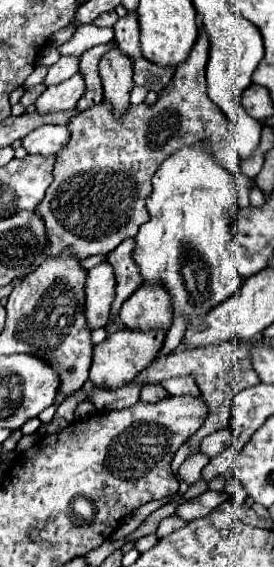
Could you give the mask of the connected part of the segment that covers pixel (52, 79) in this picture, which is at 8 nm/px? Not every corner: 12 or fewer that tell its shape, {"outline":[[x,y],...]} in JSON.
{"outline":[[62,56],[44,84],[60,84],[78,72],[78,56]]}

